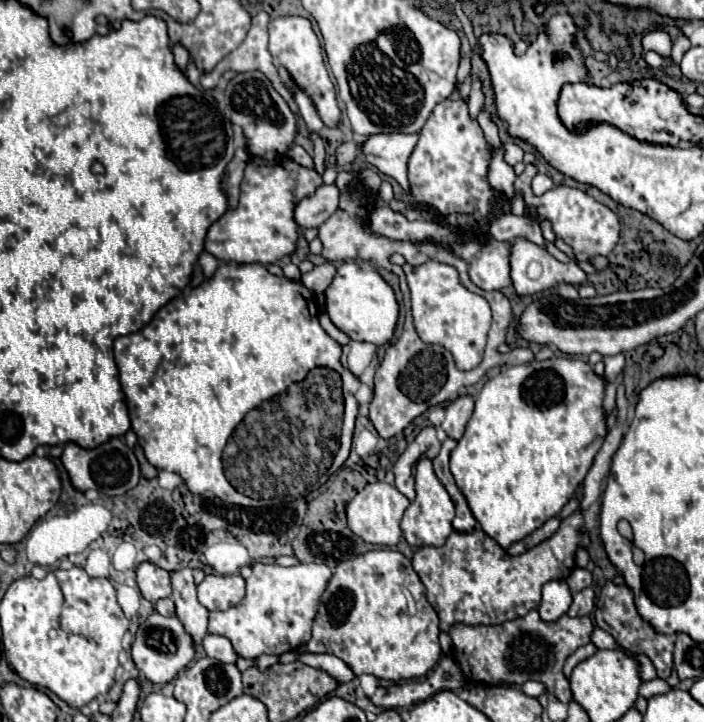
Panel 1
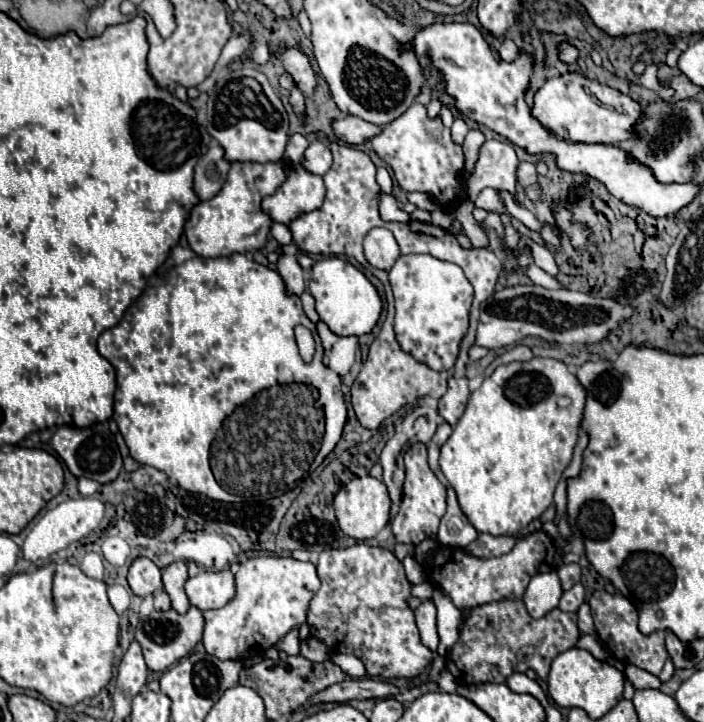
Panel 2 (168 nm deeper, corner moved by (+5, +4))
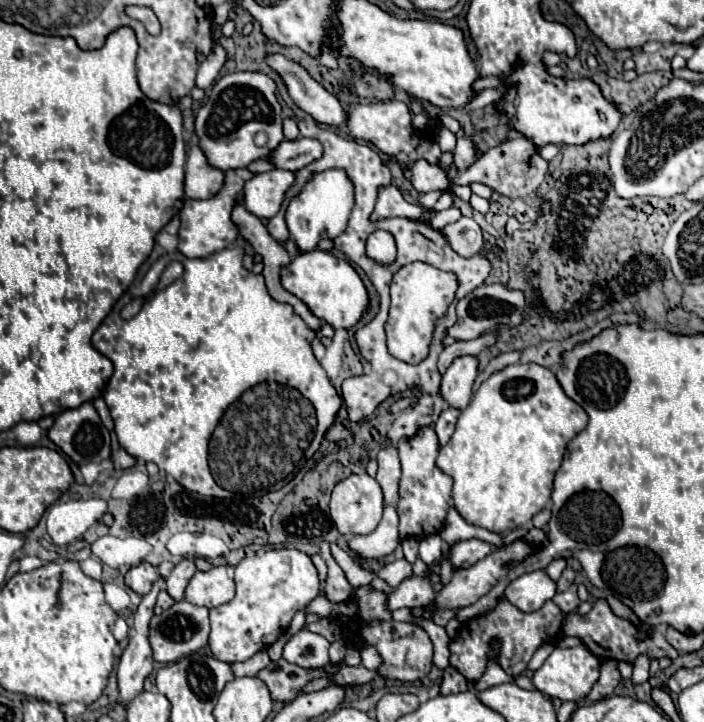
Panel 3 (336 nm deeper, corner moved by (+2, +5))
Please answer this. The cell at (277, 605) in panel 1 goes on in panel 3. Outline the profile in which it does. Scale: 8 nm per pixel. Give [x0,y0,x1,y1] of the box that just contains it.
[210,548,320,664]

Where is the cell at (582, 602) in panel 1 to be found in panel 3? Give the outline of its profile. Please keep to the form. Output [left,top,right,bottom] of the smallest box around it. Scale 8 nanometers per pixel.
[554,584,580,614]

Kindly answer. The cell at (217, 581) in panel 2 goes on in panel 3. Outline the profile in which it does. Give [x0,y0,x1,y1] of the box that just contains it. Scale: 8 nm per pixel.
[186,566,234,608]

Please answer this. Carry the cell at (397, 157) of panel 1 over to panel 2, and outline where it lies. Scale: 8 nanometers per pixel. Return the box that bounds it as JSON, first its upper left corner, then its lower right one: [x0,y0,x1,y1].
[333,117,383,145]

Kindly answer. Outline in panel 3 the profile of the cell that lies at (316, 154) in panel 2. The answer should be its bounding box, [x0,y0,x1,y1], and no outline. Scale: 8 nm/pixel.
[268,138,322,172]

